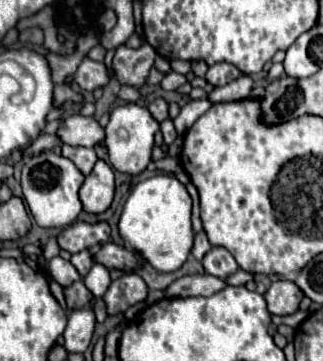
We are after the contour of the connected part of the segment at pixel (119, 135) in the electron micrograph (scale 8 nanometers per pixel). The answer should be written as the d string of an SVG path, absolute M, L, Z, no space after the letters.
M126 103L110 111L110 121L104 127L104 143L108 147L108 159L114 169L120 173L128 173L130 177L138 177L142 171L146 171L150 159L152 159L152 147L154 147L154 135L158 131L156 119L152 119L150 111L146 107L140 107L136 103Z

